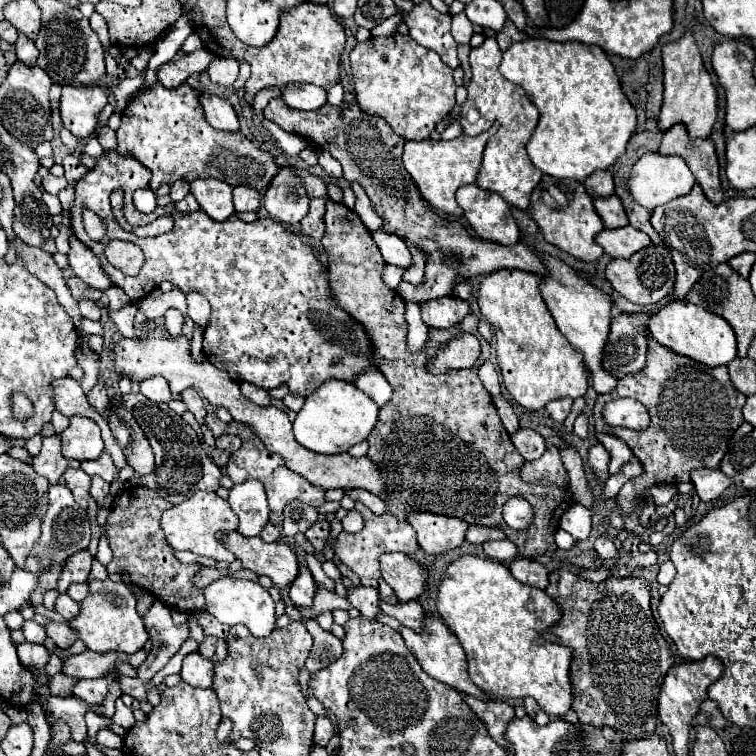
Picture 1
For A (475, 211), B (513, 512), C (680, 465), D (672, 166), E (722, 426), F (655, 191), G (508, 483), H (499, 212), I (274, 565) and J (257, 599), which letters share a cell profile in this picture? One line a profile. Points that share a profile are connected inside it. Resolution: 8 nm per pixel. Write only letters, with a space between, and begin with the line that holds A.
A H
B
C E
D F
G
I
J

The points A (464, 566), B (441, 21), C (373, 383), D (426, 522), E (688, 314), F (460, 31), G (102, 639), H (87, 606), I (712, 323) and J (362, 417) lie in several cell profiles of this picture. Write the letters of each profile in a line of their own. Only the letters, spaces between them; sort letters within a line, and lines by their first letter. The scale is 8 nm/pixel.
A
B
C
D
E I
F
G H
J

